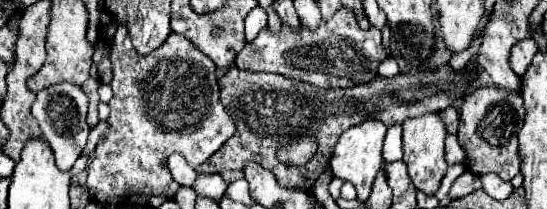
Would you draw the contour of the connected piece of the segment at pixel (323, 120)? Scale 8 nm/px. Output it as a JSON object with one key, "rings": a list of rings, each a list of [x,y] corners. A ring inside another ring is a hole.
{"rings":[[[448,65],[428,73],[400,73],[392,79],[376,77],[372,83],[356,85],[350,89],[316,89],[312,85],[286,79],[282,75],[272,73],[250,73],[242,71],[238,67],[230,67],[230,71],[220,77],[220,101],[226,107],[226,111],[236,121],[238,129],[236,133],[206,161],[202,167],[196,169],[196,173],[222,173],[222,171],[242,171],[248,161],[256,161],[264,169],[272,171],[276,181],[282,187],[298,187],[298,183],[308,183],[308,177],[312,173],[312,181],[320,175],[320,171],[330,161],[332,149],[338,141],[338,137],[344,133],[344,129],[358,125],[366,119],[380,119],[386,127],[402,125],[406,119],[430,113],[430,111],[442,111],[448,105],[462,99],[470,79],[474,75],[454,73]],[[314,133],[318,139],[318,153],[312,157],[312,165],[306,167],[288,167],[280,163],[274,155],[274,149],[278,143],[290,143],[296,141],[298,135]]]}

